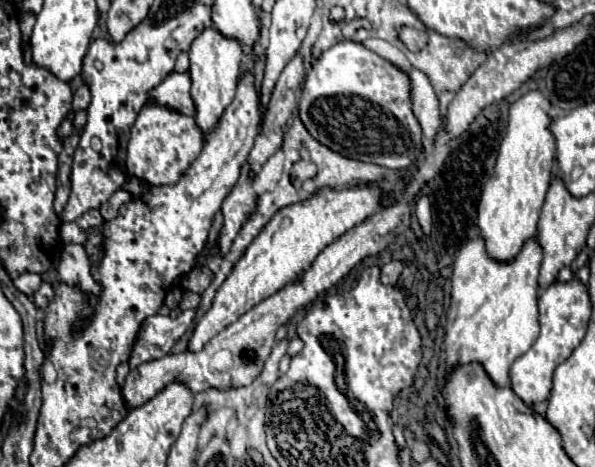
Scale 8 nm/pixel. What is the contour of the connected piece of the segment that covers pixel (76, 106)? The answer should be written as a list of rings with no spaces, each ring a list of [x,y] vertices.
[[[81,84],[81,86],[75,90],[75,98],[73,98],[73,114],[79,112],[79,110],[87,110],[89,102],[91,102],[89,86],[87,86],[87,84]]]

